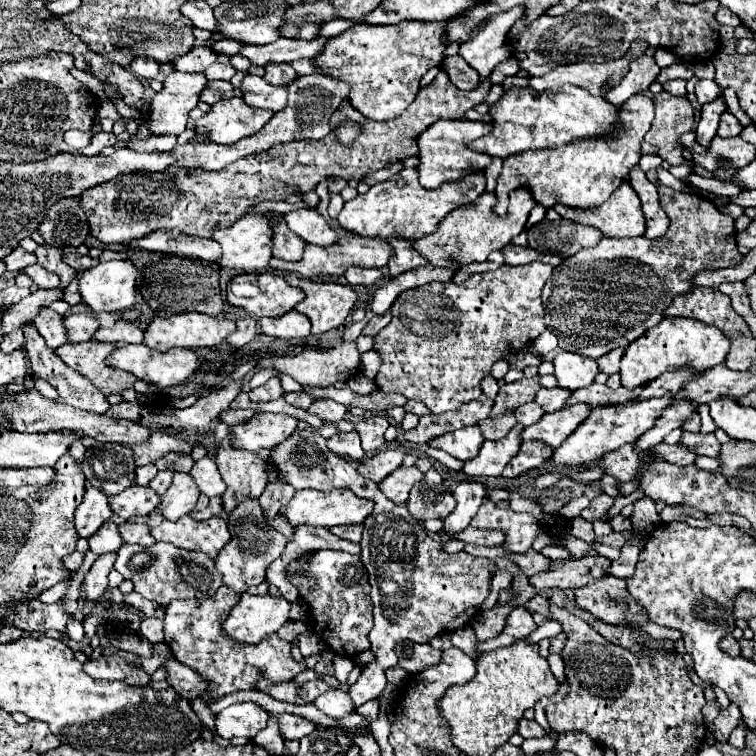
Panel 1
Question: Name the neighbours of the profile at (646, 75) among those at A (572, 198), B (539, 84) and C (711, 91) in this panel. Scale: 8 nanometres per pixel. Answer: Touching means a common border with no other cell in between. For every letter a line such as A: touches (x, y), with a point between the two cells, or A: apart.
A: touches (628, 99)
B: touches (625, 75)
C: apart

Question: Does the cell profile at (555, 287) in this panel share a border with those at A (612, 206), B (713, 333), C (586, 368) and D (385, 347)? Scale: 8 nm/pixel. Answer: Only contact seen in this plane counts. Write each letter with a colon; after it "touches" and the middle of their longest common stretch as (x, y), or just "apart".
A: touches (623, 236)
B: touches (646, 332)
C: touches (579, 354)
D: touches (543, 308)

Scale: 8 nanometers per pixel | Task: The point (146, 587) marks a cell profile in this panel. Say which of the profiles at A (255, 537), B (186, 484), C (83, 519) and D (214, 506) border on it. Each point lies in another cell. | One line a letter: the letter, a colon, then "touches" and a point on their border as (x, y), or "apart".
A: touches (218, 571)
B: apart
C: apart
D: apart

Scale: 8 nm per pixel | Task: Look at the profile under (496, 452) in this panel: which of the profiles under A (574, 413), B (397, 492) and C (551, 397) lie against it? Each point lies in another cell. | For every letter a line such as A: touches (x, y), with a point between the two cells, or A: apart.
A: touches (521, 433)
B: apart
C: apart

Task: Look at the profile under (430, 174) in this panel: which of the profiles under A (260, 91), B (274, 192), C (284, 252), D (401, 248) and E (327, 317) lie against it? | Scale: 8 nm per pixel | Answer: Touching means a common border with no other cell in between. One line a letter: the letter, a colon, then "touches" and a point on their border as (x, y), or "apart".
A: apart
B: touches (431, 125)
C: apart
D: apart
E: apart

